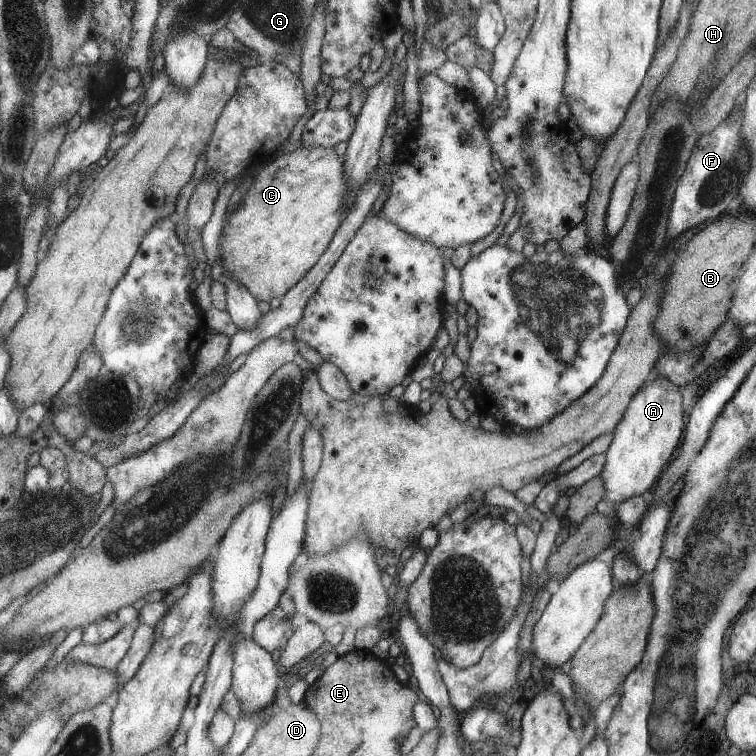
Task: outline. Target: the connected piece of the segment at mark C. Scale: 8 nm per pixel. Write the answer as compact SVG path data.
M298 146L290 154L284 154L284 156L267 162L266 167L253 176L248 192L240 200L238 205L235 206L234 210L227 214L220 235L220 246L218 246L221 260L223 258L224 270L230 272L232 280L243 284L252 293L252 296L255 296L256 300L264 300L264 302L269 303L273 298L281 299L300 279L303 279L307 275L307 272L319 262L320 256L330 246L332 239L335 238L335 232L339 230L340 224L343 223L344 212L346 212L346 204L344 202L346 202L346 196L350 192L348 181L344 180L343 172L345 163L345 156L338 156L334 147L310 146L310 148L304 148L304 146Z

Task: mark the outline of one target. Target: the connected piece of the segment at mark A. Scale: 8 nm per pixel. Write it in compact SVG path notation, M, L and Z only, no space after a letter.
M654 376L644 390L634 396L622 422L613 431L606 452L606 462L600 478L604 481L604 498L612 504L622 504L632 496L642 496L652 488L662 468L670 462L684 432L684 400L680 388L664 376Z

